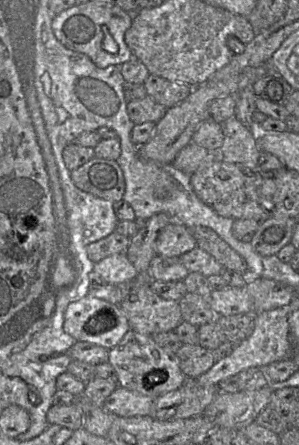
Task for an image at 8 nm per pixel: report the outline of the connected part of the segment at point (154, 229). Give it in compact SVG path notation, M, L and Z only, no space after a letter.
M158 213L149 218L144 228L138 230L130 239L126 255L135 267L138 277L134 281L149 283L151 276L149 266L156 254L155 242L158 234L172 220L166 213Z

